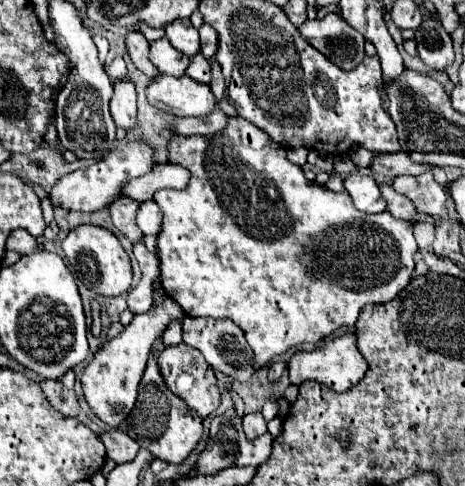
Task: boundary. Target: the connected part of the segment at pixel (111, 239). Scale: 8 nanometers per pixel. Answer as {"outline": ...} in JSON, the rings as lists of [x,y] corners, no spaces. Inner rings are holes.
{"outline":[[[82,224],[68,232],[68,236],[62,240],[62,250],[66,254],[66,260],[70,264],[70,270],[74,276],[82,280],[84,286],[94,290],[100,296],[120,296],[130,288],[132,282],[132,266],[130,256],[124,252],[120,240],[106,228]]]}

